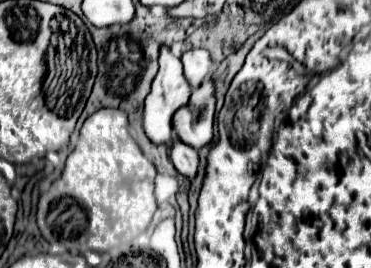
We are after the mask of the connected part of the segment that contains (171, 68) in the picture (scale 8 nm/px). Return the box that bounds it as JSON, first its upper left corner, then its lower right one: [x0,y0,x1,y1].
[143,45,191,143]

